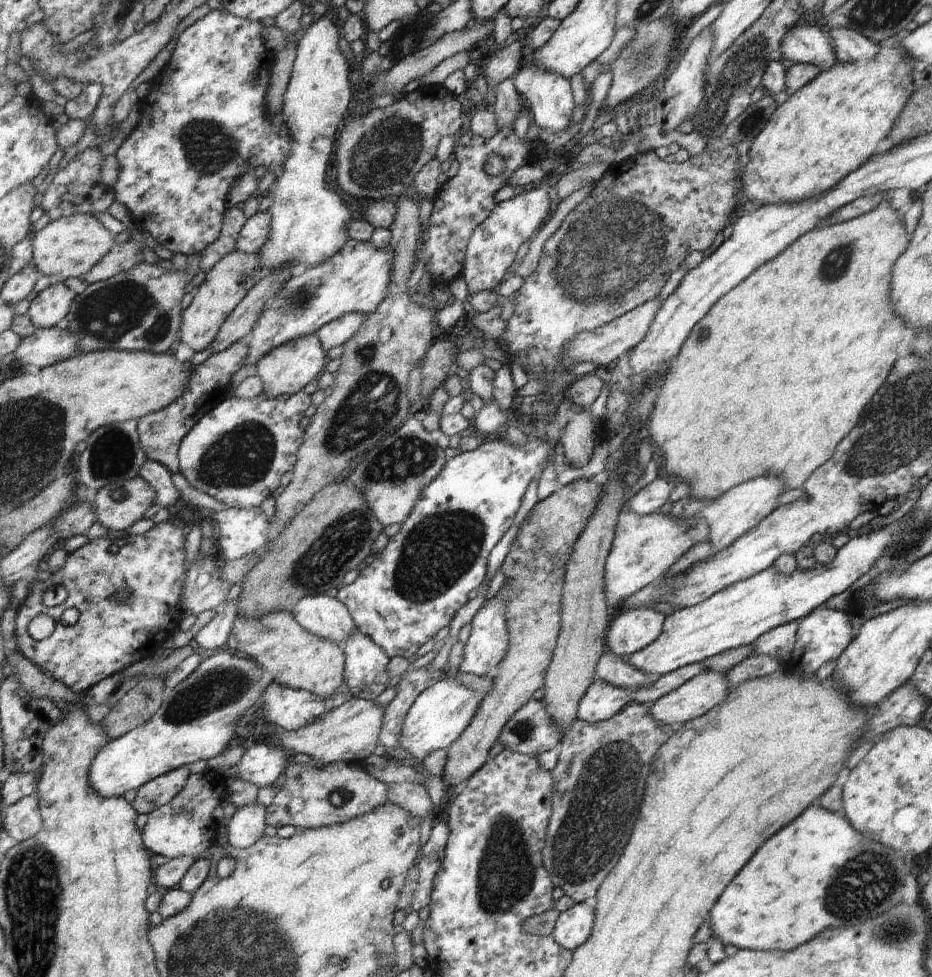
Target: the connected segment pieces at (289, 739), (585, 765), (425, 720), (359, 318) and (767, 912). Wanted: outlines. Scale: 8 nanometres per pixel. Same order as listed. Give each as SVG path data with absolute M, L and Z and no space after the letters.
M352 697L315 724L296 731L288 731L276 726L275 733L263 739L285 748L287 752L291 752L291 755L302 752L311 755L313 760L317 759L327 765L339 761L359 762L371 756L380 744L385 709L386 707L381 708L377 704L374 706L373 701Z
M633 702L606 721L588 723L578 718L563 735L558 761L551 770L555 779L554 812L548 826L543 858L555 886L561 888L564 894L576 903L596 898L607 876L621 860L641 810L643 790L647 788L652 762L658 748L663 746L677 729L678 727L659 725L655 722L649 704Z
M450 670L444 679L430 689L424 690L407 715L401 750L409 751L421 762L431 752L439 748L447 750L455 741L458 741L482 706L484 695L478 690L461 684L461 680L453 672L456 674L458 670Z
M352 312L329 322L318 330L319 338L325 350L347 344L359 332L365 322L366 314Z
M813 803L801 816L763 842L763 850L743 866L743 874L739 874L739 878L734 877L723 889L710 910L709 930L723 946L733 944L738 949L752 951L790 951L825 928L859 924L901 902L899 888L905 872L907 866L901 862L899 852L875 844L875 841L859 834L845 816Z

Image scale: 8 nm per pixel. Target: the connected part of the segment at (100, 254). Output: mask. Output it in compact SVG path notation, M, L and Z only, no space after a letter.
M84 214L71 215L52 223L49 222L35 234L32 241L34 246L33 265L38 268L41 274L54 276L59 281L67 280L67 278L75 278L75 276L81 279L82 276L90 273L91 269L95 265L98 265L115 246L114 234L105 226L104 222L99 220L95 215Z

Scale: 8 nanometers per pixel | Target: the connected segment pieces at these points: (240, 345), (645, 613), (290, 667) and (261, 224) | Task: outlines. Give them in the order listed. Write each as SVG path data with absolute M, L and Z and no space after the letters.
M241 340L229 345L229 348L220 353L213 353L207 360L193 368L190 388L183 393L182 397L166 409L138 420L140 443L149 459L164 464L172 473L181 474L178 452L183 439L193 430L199 420L228 398L227 392L233 382L233 376L247 363L249 349L248 340Z
M635 607L614 614L608 630L607 649L629 658L662 636L666 616L653 608Z
M238 611L227 648L253 658L272 674L273 682L308 690L324 699L346 682L346 651L331 639L306 631L289 611L271 611L256 619L248 619Z
M266 210L256 213L243 227L237 241L237 251L259 253L271 234L272 214Z

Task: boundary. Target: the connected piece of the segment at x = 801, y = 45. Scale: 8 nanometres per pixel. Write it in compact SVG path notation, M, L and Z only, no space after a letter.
M809 21L791 26L780 40L778 52L793 63L809 63L818 66L819 70L832 67L836 61L825 28Z

